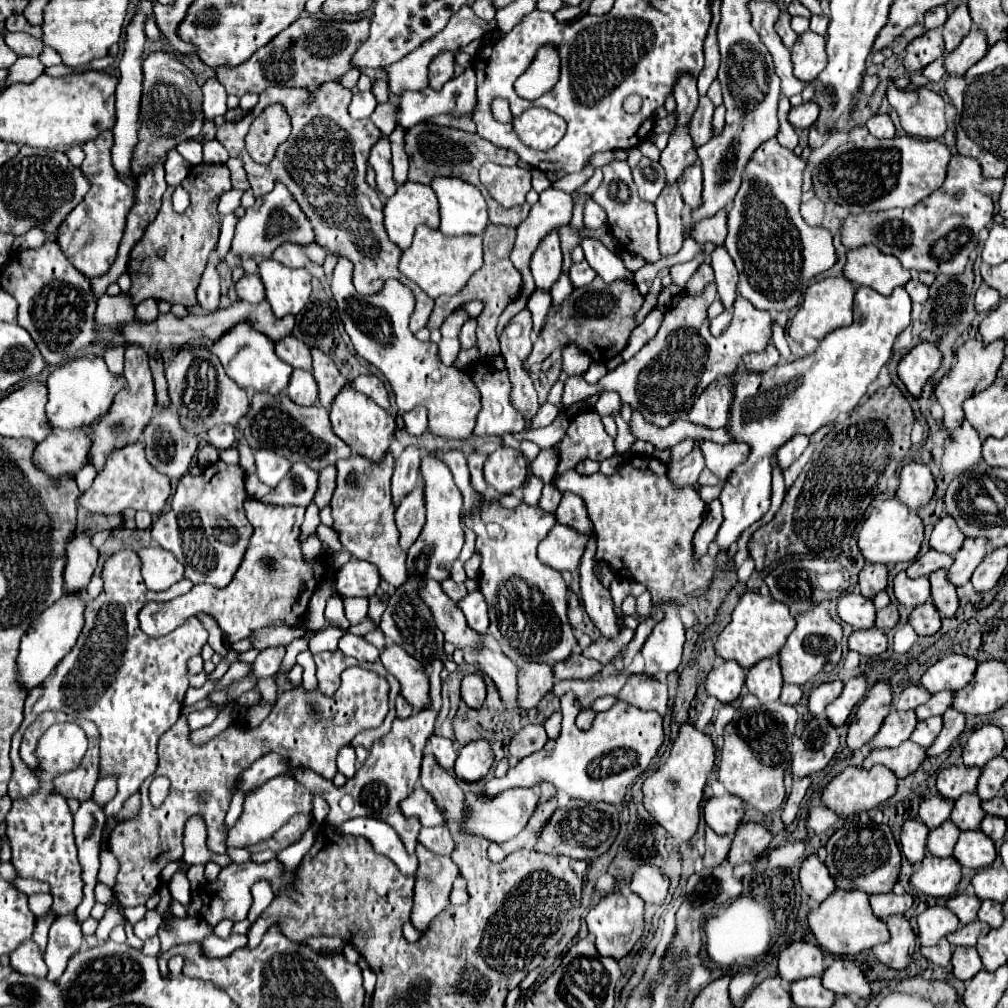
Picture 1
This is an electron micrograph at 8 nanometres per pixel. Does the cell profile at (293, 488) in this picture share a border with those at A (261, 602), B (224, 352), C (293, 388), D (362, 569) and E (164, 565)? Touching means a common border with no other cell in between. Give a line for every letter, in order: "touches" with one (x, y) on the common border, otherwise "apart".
A: touches (283, 505)
B: apart
C: apart
D: apart
E: apart

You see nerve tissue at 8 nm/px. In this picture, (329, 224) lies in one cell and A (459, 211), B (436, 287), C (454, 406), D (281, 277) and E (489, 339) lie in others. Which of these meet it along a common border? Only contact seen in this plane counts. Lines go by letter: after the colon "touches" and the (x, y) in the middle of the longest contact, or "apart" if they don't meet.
A: apart
B: touches (410, 281)
C: touches (382, 288)
D: apart
E: touches (431, 313)

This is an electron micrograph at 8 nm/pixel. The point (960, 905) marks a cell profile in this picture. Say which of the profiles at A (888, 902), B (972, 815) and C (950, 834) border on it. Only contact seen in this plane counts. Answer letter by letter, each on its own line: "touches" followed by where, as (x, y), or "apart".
A: apart
B: apart
C: apart

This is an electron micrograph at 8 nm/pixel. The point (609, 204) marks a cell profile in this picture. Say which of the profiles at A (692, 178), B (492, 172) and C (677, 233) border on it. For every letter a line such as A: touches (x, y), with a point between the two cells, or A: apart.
A: apart
B: apart
C: touches (658, 229)

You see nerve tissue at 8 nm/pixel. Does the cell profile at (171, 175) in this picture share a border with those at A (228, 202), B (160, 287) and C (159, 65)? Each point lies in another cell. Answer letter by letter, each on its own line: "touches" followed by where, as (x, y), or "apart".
A: apart
B: touches (186, 176)
C: touches (167, 151)

